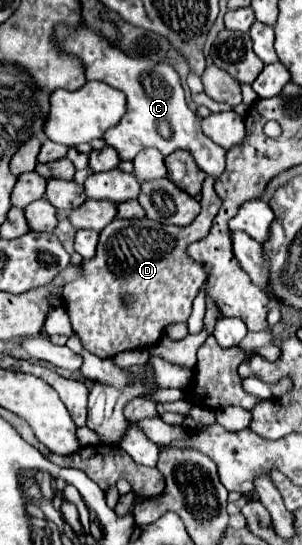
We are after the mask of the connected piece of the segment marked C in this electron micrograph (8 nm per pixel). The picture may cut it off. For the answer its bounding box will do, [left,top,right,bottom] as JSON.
[55,25,225,175]

